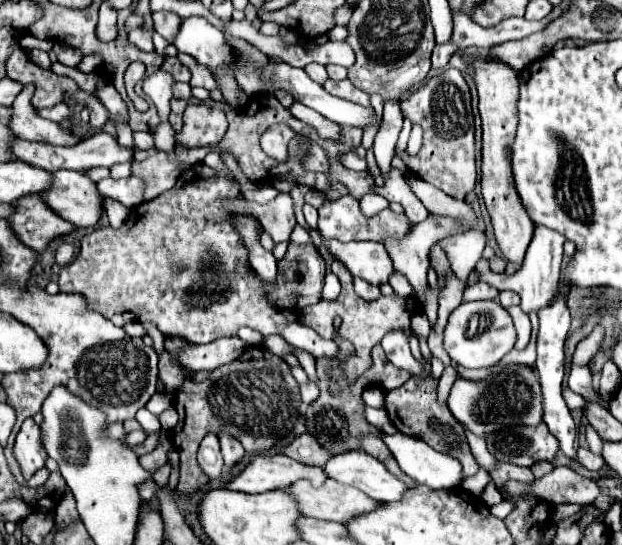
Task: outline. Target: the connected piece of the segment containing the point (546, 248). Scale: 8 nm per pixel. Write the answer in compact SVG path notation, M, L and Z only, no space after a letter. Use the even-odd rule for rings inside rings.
M537 225L533 241L531 241L531 245L527 249L525 261L523 261L523 265L521 265L519 271L515 271L513 275L493 273L489 269L489 261L481 259L475 265L473 273L477 275L477 281L481 281L481 283L487 283L491 287L505 287L505 289L511 289L511 291L519 293L519 297L521 297L521 309L527 315L529 313L539 313L541 309L545 309L549 303L553 303L557 299L559 277L561 277L561 261L563 261L563 243L565 243L565 237L561 233Z

